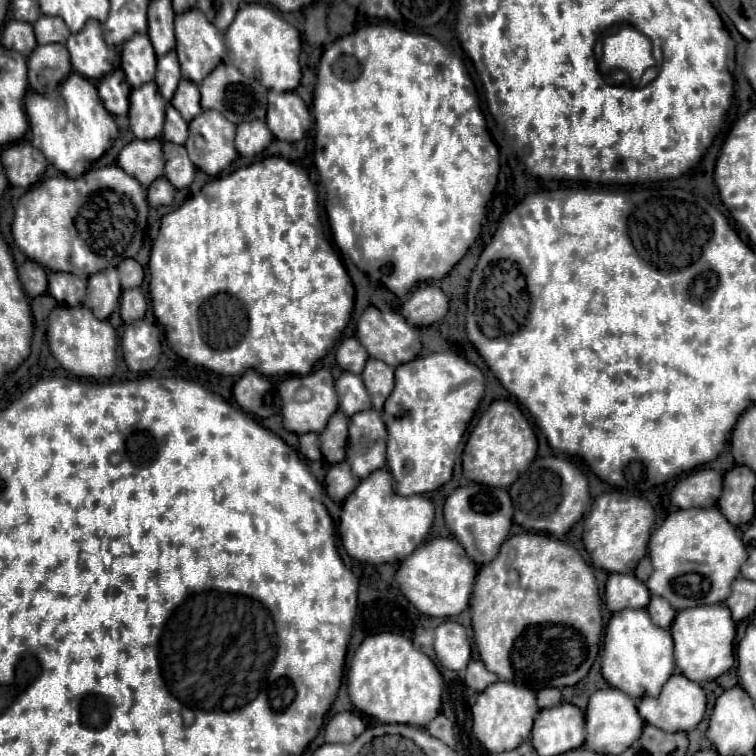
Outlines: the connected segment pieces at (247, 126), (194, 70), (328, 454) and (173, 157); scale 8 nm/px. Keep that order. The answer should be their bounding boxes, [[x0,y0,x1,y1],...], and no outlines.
[[234,119,274,157],[175,9,224,83],[320,411,348,463],[164,143,196,189]]

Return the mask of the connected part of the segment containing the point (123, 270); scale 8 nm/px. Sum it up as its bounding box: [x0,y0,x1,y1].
[118,259,144,289]

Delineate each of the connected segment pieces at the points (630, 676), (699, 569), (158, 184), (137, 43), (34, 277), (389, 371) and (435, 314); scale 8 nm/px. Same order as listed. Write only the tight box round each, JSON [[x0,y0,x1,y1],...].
[[602,609,674,699],[646,507,746,609],[148,177,176,207],[122,35,156,87],[18,261,48,297],[362,359,394,413],[402,285,448,327]]

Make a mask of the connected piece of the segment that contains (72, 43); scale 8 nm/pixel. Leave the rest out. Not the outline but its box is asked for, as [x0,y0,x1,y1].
[66,19,112,79]

